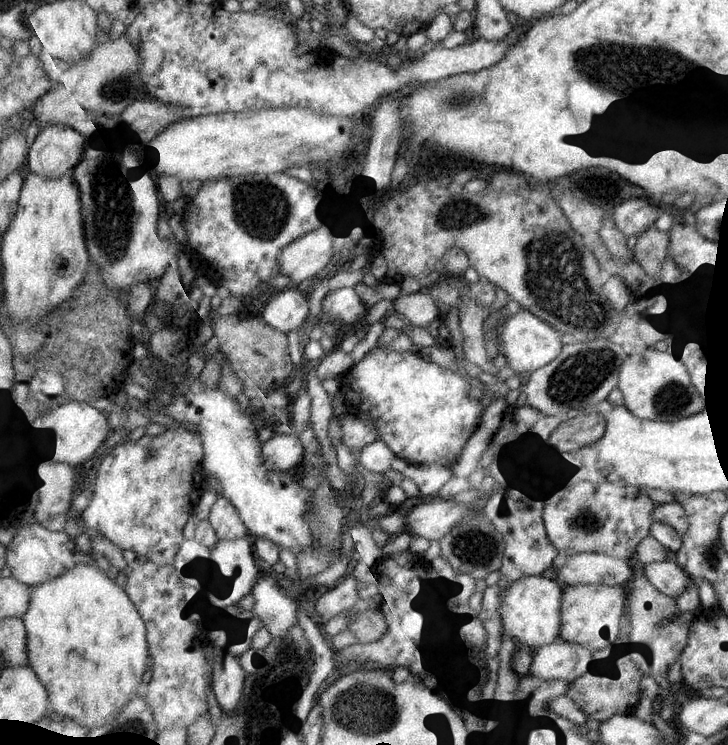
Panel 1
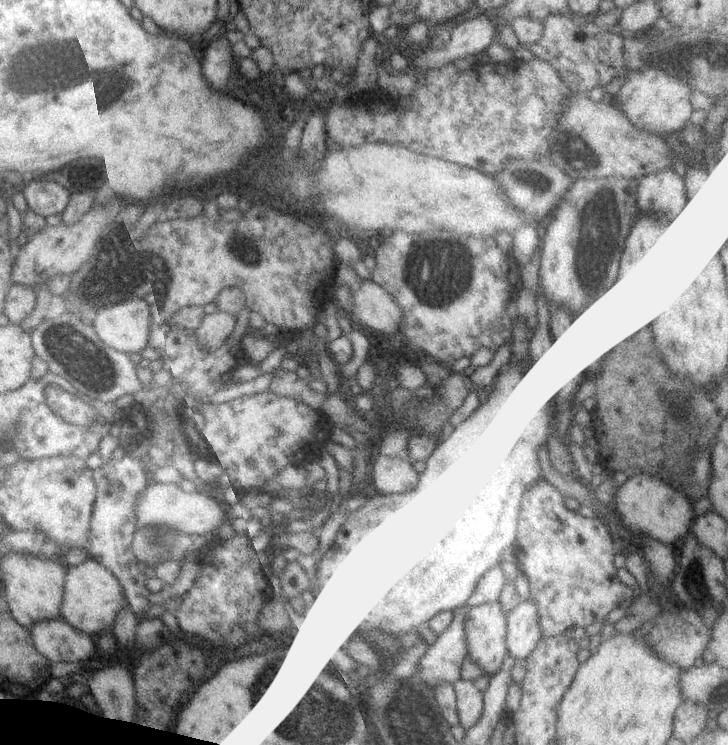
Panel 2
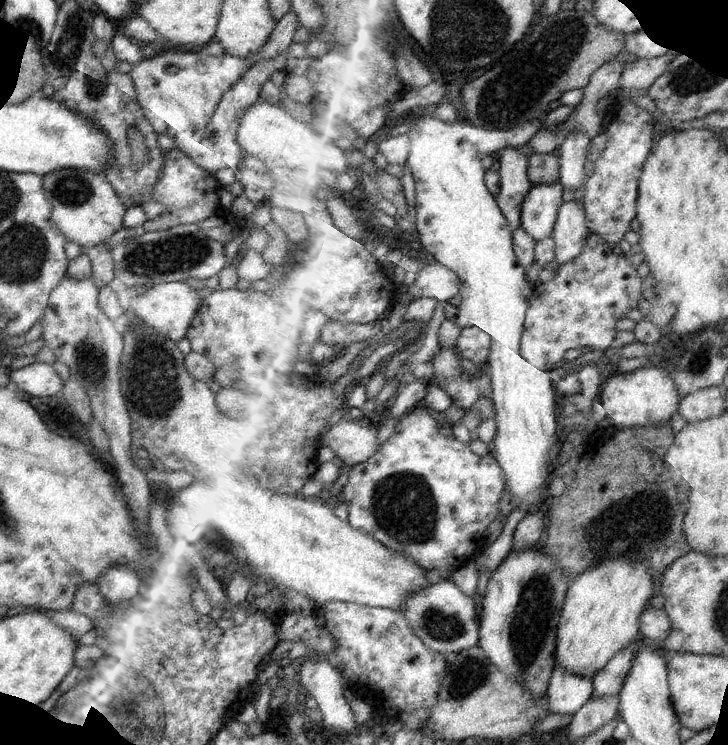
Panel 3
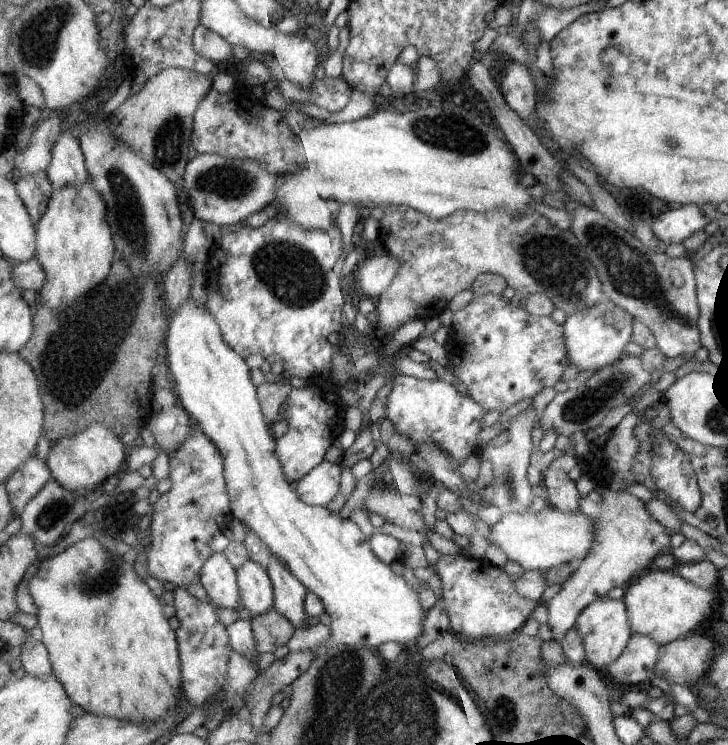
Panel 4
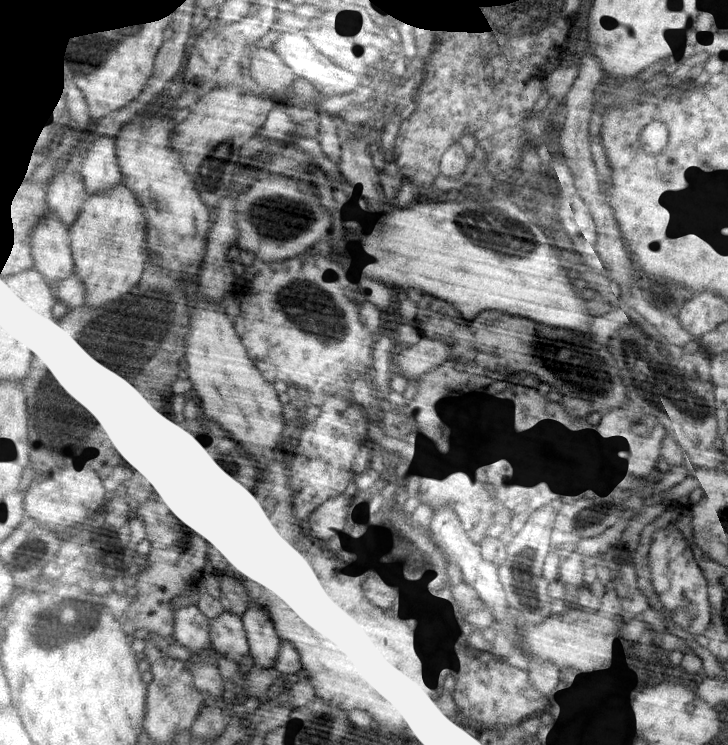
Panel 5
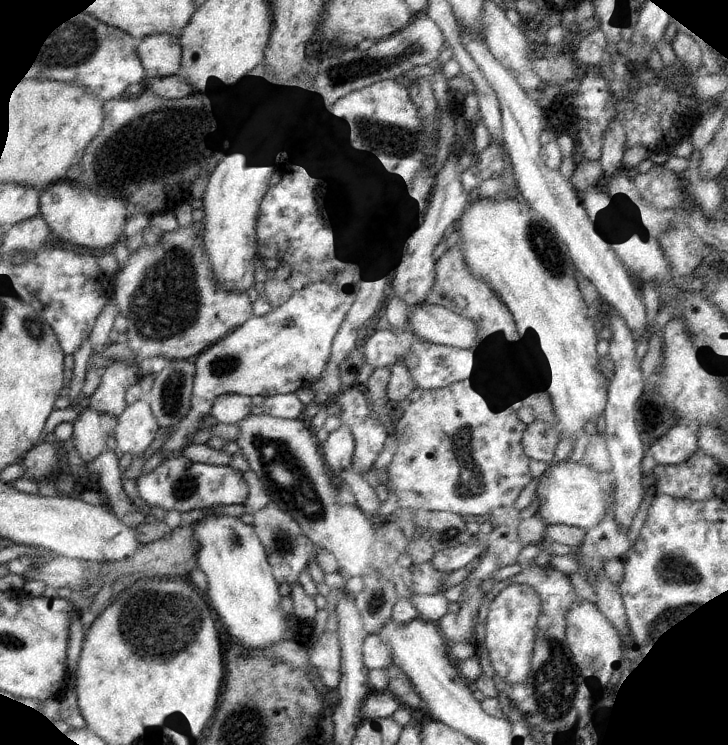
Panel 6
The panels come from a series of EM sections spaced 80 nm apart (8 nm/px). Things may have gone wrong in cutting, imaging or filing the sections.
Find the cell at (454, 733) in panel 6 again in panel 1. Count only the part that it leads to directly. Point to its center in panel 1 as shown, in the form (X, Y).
(593, 614)

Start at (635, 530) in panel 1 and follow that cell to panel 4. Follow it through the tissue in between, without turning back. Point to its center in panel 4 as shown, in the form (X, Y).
(626, 537)

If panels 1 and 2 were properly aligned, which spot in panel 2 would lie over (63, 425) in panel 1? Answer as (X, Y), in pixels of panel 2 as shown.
(655, 508)

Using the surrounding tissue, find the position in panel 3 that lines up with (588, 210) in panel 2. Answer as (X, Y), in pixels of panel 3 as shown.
(515, 630)

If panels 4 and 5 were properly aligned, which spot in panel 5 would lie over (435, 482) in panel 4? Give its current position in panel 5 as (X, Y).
(450, 569)

